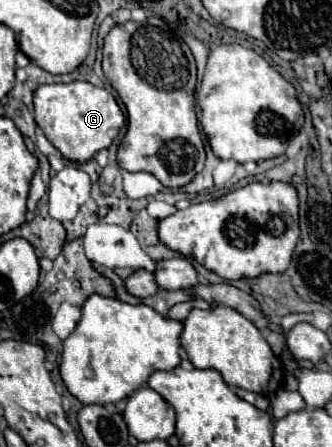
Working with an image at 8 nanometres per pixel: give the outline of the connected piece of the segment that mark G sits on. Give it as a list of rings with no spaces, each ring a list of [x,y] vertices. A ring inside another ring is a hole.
[[[87,81],[39,85],[33,93],[33,105],[35,123],[41,127],[45,137],[63,157],[79,163],[89,161],[99,149],[107,149],[125,123],[115,97],[107,89],[95,87]]]

